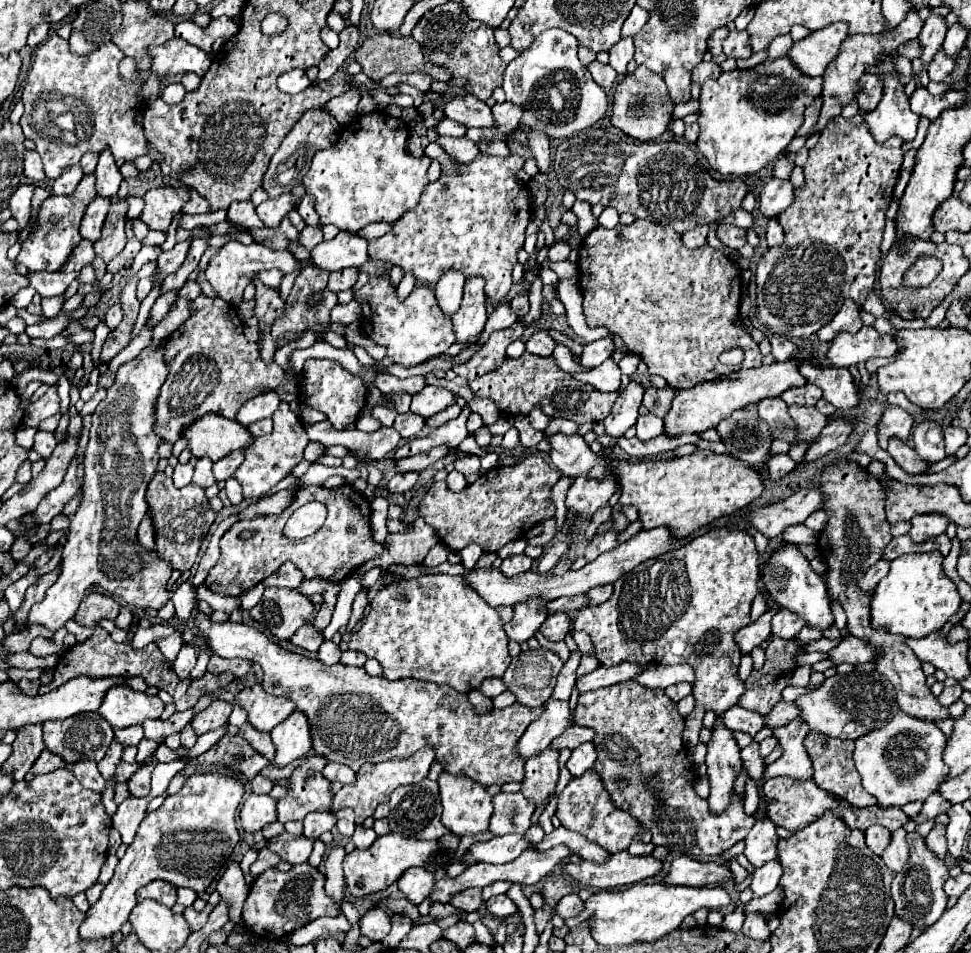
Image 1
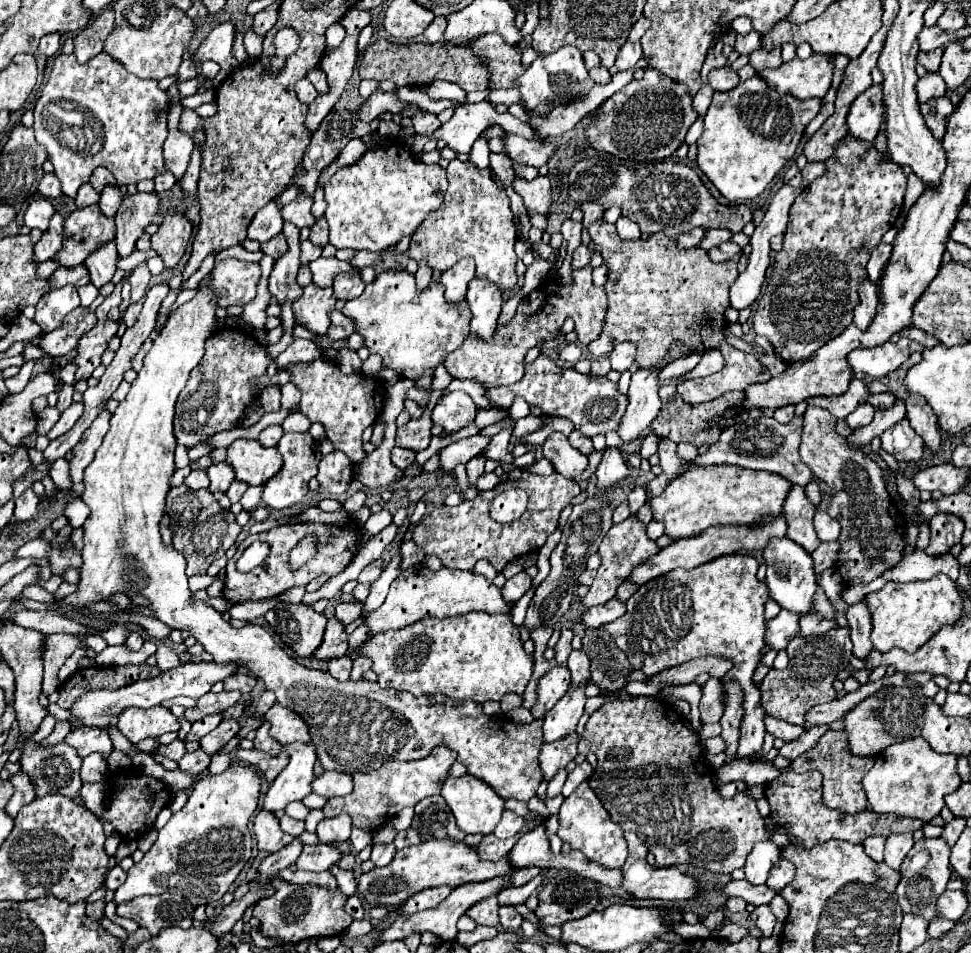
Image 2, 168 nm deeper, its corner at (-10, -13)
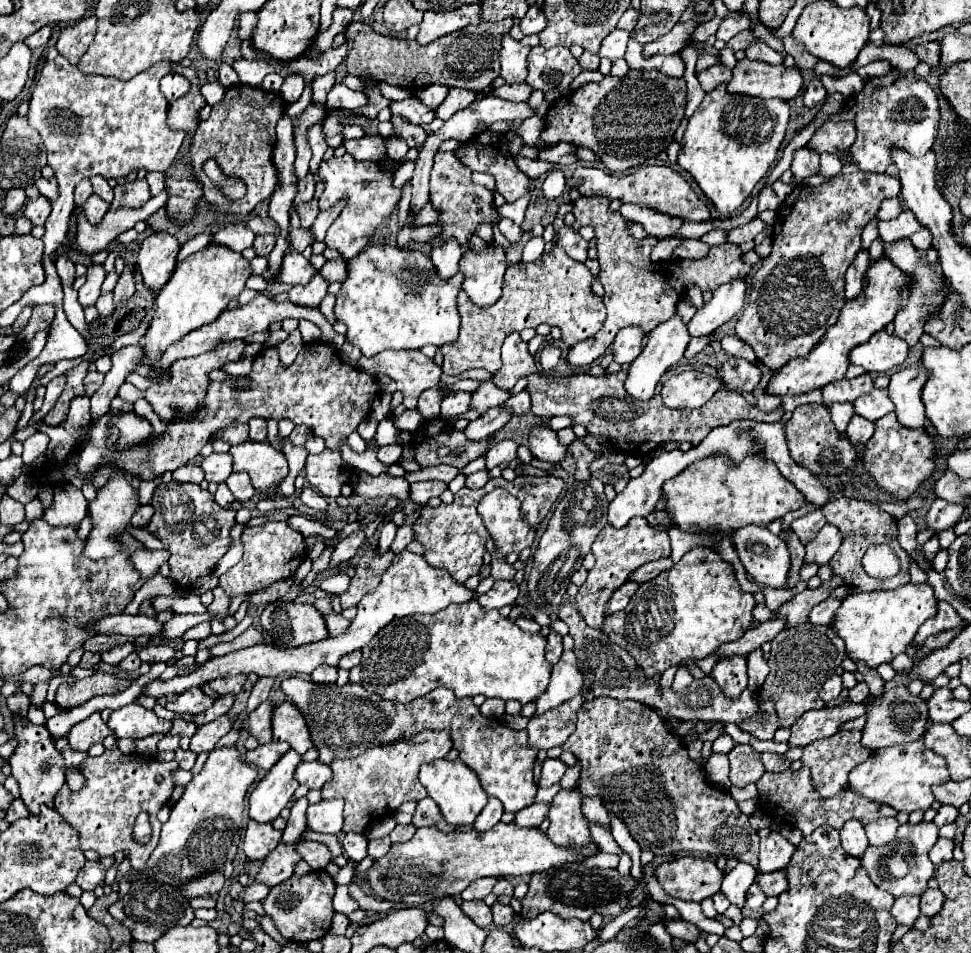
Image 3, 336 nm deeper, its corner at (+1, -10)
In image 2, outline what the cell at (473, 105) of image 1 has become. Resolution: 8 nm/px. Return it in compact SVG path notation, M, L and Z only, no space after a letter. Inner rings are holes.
M507 134L505 138L505 148L511 160L527 164L527 166L543 166L549 162L549 158L557 152L557 144L551 142L537 142L537 140L527 140L523 136Z

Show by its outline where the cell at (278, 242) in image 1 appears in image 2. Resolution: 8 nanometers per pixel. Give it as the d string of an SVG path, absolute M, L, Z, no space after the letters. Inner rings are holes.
M277 234L275 238L271 238L269 242L263 242L261 244L261 252L263 254L269 254L271 258L279 258L279 256L283 256L285 252L287 252L287 240L285 240L285 236L283 234Z

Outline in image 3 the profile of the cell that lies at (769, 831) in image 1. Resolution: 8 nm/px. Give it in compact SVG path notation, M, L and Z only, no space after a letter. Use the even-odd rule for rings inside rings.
M738 863L732 871L728 871L724 875L724 881L722 881L722 893L730 899L730 903L736 903L740 909L744 905L744 897L746 897L746 891L748 887L752 885L756 877L756 869L748 863Z

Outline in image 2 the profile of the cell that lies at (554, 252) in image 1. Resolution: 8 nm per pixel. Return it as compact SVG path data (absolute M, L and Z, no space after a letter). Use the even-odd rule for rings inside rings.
M585 244L577 246L575 252L573 252L573 268L583 268L583 266L589 264L589 260L591 260L589 246L585 246Z

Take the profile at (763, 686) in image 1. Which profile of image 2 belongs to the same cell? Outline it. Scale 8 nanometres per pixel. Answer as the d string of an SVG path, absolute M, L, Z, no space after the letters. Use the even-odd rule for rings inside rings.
M837 626L831 632L825 632L823 636L813 636L807 640L807 636L793 638L785 652L789 656L789 664L785 670L771 668L769 674L761 682L761 706L769 716L775 716L779 720L803 726L805 714L815 704L825 704L837 698L833 680L835 676L849 666L851 658L851 638L847 626Z

